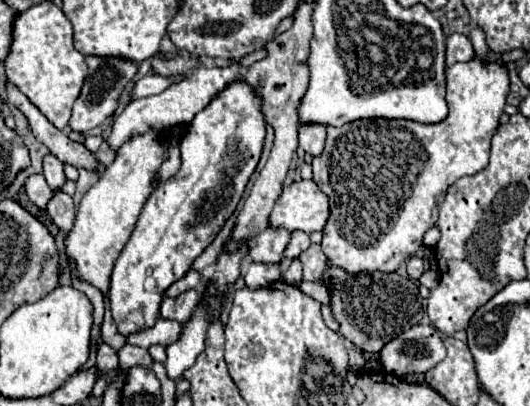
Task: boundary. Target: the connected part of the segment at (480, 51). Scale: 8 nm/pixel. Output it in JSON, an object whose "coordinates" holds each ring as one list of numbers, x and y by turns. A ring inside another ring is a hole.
{"coordinates":[[480,27,474,28,470,33,470,38,475,55,481,59,484,59,489,48,486,44,483,30]]}

